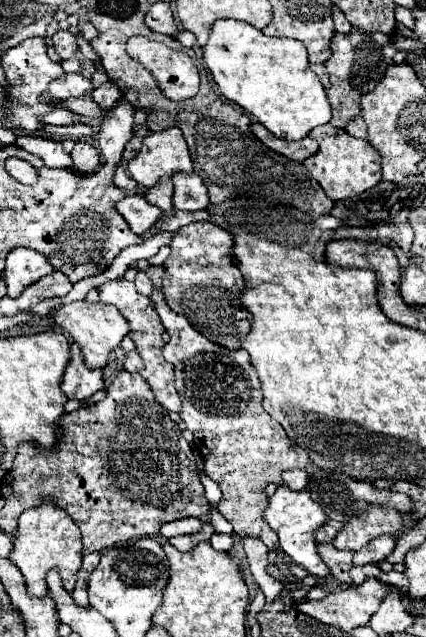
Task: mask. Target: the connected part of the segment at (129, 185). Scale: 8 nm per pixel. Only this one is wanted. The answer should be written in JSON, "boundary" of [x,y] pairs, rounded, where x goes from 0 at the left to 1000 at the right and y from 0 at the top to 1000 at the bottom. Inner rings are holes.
{"boundary":[[[284,256],[272,261],[265,284],[272,294],[291,295],[305,301],[319,301],[324,295],[322,287],[298,276]]]}

